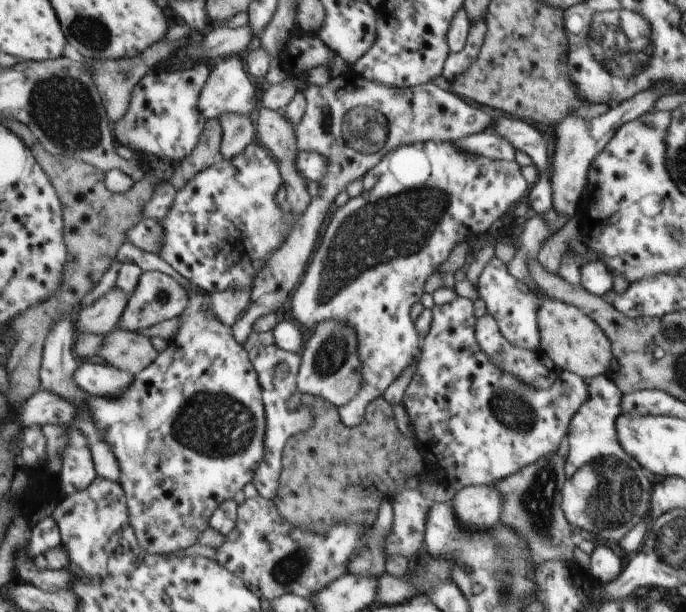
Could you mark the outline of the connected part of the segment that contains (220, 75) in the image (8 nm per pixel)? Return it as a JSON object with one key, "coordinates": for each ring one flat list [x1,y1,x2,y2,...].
{"coordinates":[[229,56,211,64,211,72,198,98,200,114,206,119,219,119,222,114,246,114,251,117,258,103,254,80,245,72,240,56]]}

